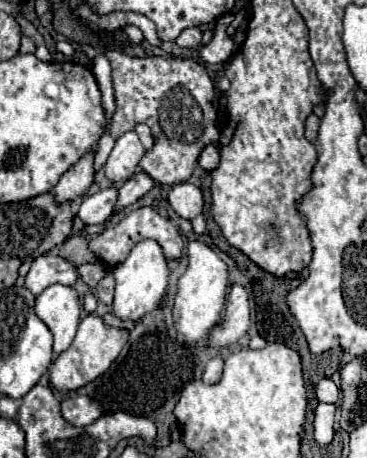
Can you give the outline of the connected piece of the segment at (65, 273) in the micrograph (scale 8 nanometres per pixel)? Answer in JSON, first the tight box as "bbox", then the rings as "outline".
{"bbox":[26,255,80,295],"outline":[[[40,255],[32,261],[30,273],[26,275],[26,287],[34,293],[40,295],[46,287],[50,285],[74,285],[80,279],[78,273],[78,265],[74,265],[72,261],[66,261],[60,255]]]}

